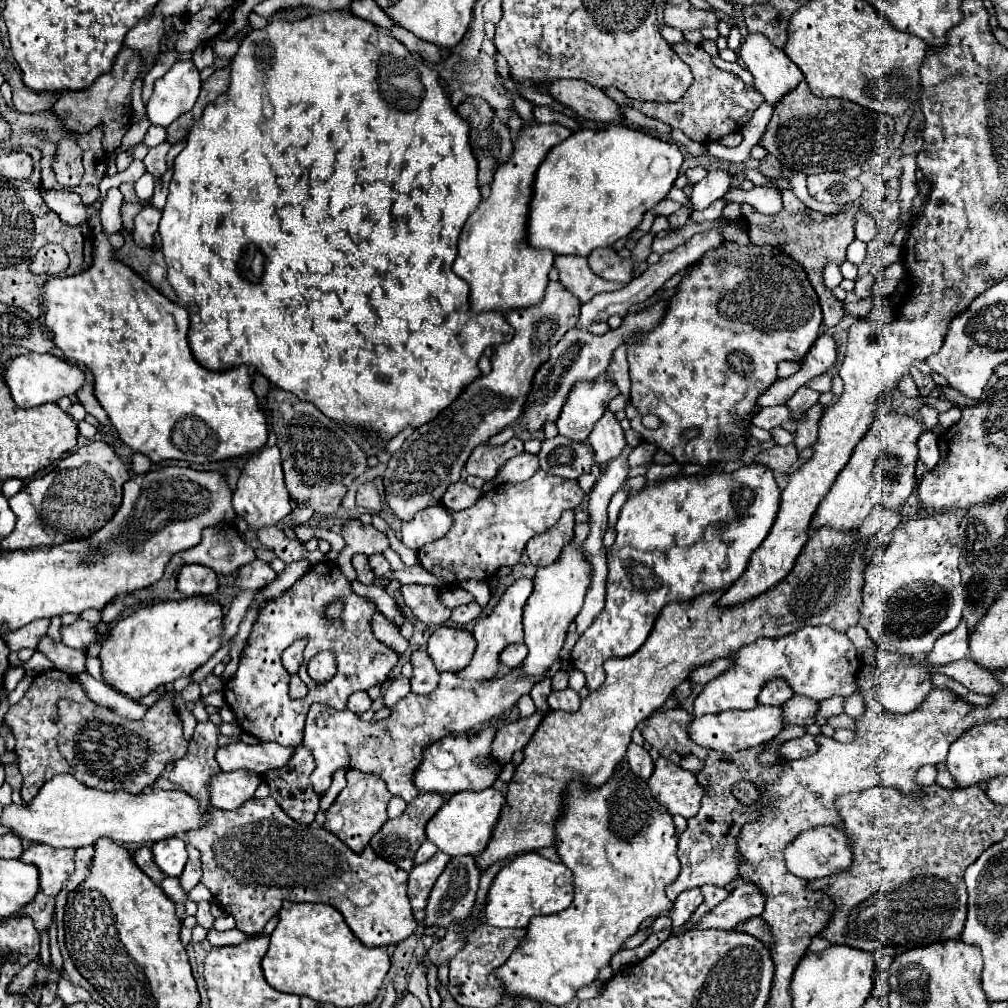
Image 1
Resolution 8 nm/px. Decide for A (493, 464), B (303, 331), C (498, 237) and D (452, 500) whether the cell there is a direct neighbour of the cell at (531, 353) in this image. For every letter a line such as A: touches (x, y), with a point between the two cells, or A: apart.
A: touches (471, 454)
B: touches (449, 404)
C: touches (532, 305)
D: touches (447, 488)

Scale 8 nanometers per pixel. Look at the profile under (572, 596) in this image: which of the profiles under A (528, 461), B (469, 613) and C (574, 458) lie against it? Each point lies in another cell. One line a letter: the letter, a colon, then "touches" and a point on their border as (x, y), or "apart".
A: apart
B: apart
C: apart

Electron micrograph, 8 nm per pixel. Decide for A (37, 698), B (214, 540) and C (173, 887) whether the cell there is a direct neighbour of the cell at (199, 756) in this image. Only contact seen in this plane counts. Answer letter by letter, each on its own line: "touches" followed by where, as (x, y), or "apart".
A: touches (184, 754)
B: apart
C: apart

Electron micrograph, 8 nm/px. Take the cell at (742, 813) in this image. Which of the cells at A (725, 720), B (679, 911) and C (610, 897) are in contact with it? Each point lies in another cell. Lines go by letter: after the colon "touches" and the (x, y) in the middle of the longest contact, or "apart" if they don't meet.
A: touches (734, 752)
B: touches (685, 890)
C: touches (678, 873)

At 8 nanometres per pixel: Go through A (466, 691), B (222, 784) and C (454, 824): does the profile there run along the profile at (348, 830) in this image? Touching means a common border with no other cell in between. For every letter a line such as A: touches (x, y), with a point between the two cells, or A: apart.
A: touches (373, 774)
B: apart
C: apart

